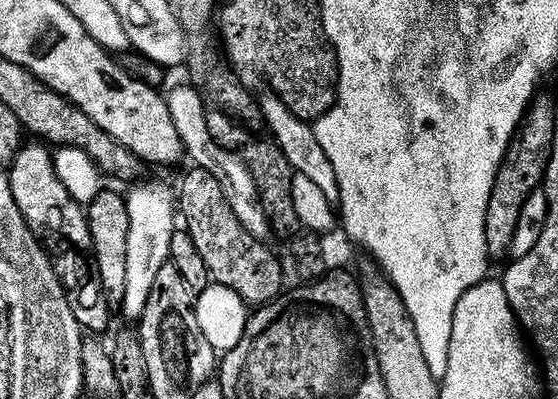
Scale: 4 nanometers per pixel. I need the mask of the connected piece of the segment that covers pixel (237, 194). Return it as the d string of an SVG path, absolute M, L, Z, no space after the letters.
M189 83L175 87L171 93L165 94L168 115L172 115L172 123L176 126L176 135L180 135L185 156L191 157L193 164L199 169L208 171L216 183L220 183L220 191L224 191L224 199L228 207L232 207L232 215L240 219L240 223L252 236L266 239L271 236L270 225L266 222L264 211L260 207L260 199L256 195L256 183L252 183L252 175L248 175L248 167L238 158L237 153L220 147L216 139L212 139L206 126L207 104L202 100L198 90Z

